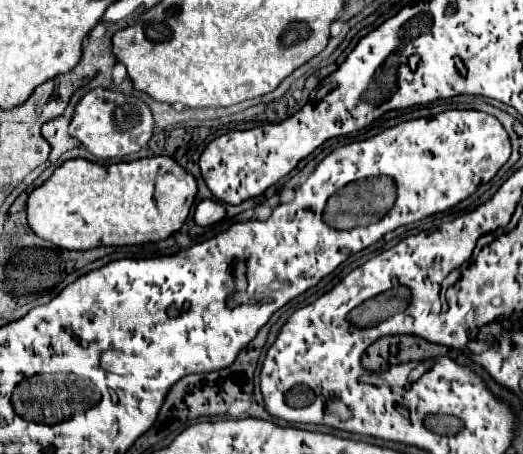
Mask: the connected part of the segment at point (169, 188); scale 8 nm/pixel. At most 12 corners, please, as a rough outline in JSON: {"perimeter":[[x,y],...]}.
{"perimeter":[[172,157],[68,159],[26,203],[86,251],[162,241],[194,205]]}

